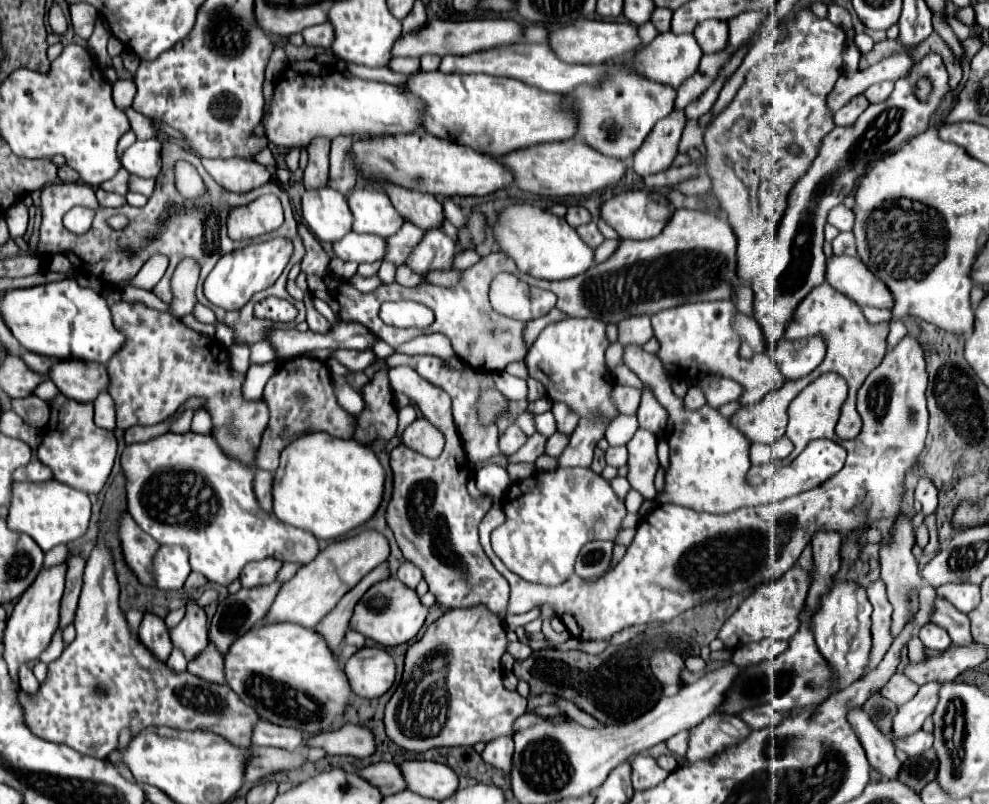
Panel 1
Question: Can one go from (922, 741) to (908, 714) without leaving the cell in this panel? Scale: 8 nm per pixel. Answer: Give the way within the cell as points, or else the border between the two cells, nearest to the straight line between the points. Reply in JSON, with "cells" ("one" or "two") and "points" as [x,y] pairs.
{"cells":"two","points":[[895,740],[899,740],[900,737],[908,737],[908,735],[917,733],[919,730],[922,729]]}

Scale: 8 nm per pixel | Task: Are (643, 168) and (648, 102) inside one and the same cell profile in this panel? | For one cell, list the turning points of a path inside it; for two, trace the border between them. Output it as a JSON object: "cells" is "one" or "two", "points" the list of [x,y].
{"cells":"two","points":[[630,161],[637,153],[637,150],[640,150],[645,138],[649,137],[657,122],[672,114],[675,109]]}

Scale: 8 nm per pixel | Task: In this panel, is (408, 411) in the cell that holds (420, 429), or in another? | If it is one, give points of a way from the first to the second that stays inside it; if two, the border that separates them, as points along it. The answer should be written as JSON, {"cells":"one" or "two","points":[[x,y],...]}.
{"cells":"two","points":[[400,438],[402,436],[402,433],[405,431],[405,428],[407,428],[409,424],[412,424],[418,418]]}

